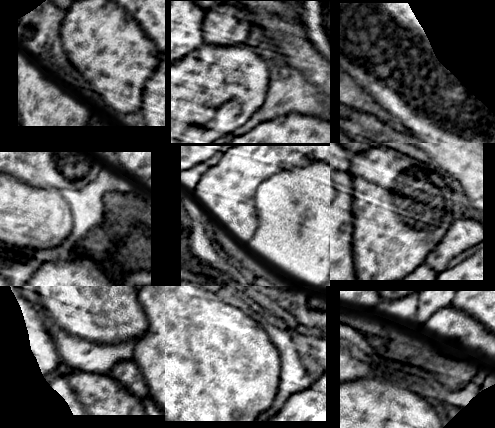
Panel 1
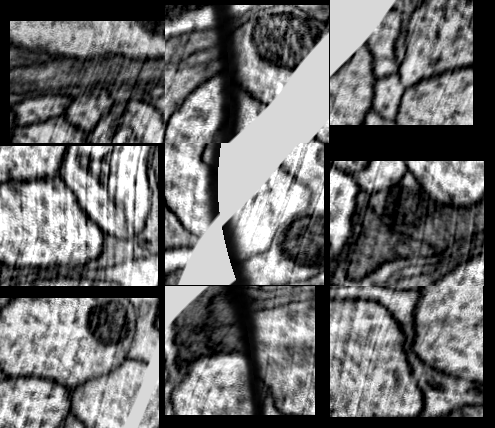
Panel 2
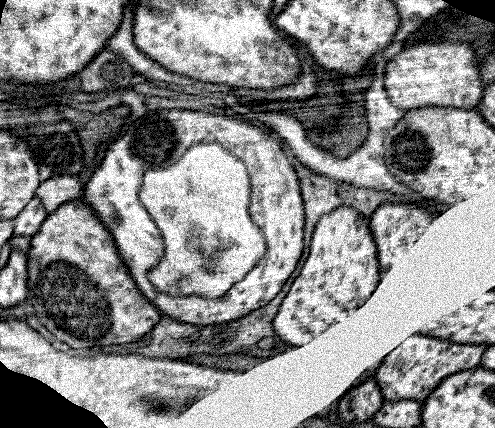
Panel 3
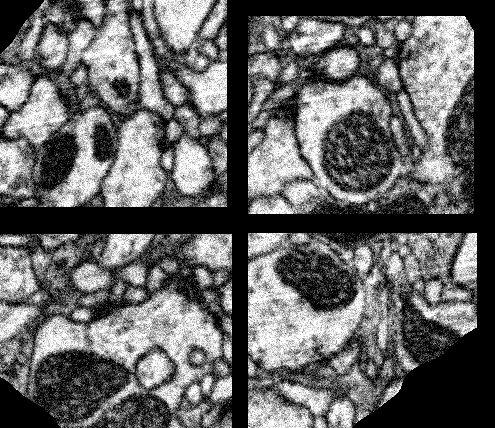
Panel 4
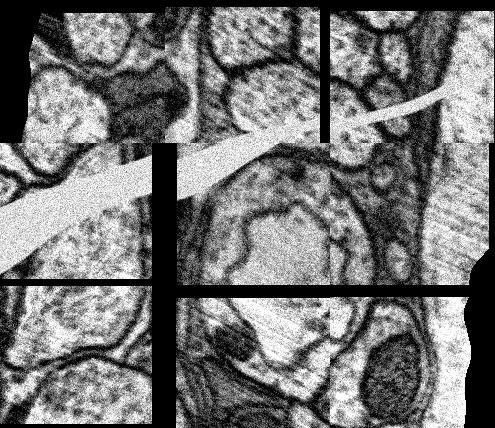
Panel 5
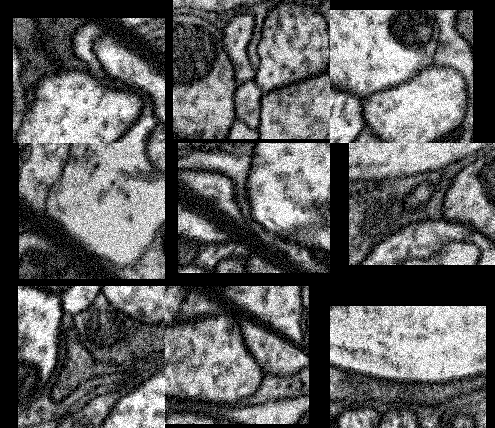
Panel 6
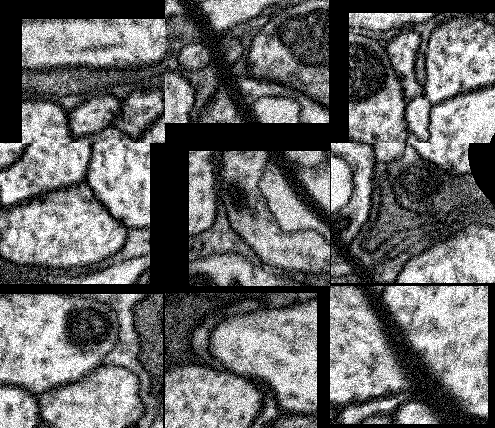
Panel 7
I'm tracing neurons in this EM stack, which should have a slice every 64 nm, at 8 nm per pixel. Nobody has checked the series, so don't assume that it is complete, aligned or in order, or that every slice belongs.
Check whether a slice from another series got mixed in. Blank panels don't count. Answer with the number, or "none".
4

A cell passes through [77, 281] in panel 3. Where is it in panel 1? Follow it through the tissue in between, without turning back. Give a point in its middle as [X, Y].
[402, 212]

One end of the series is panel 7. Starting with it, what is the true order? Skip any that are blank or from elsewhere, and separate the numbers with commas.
7, 5, 6, 3, 2, 1

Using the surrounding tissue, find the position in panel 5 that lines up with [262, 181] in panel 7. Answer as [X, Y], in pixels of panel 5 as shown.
[300, 212]

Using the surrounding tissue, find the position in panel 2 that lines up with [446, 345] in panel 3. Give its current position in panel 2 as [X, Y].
[20, 176]

